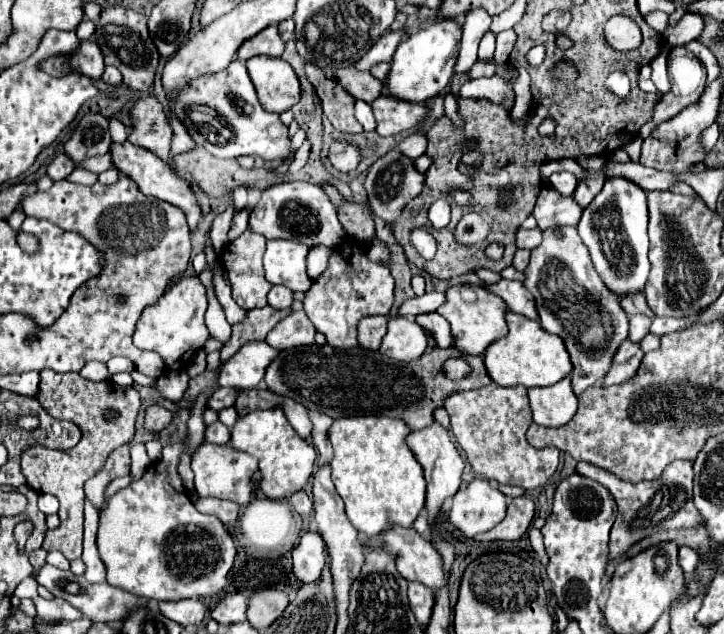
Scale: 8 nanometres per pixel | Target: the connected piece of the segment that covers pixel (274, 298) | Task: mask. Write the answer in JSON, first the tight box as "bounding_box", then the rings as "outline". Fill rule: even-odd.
{"bounding_box":[267,287,293,309],"outline":[[[273,287],[267,293],[267,303],[273,309],[287,309],[293,303],[293,291],[289,291],[287,287]]]}

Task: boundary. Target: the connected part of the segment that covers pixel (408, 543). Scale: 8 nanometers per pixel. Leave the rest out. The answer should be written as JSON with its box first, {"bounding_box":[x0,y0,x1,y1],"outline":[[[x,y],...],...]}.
{"bounding_box":[379,527,447,591],"outline":[[[393,527],[393,531],[385,531],[385,535],[379,535],[379,539],[385,543],[383,549],[397,555],[397,569],[401,575],[405,575],[407,581],[423,583],[433,591],[447,585],[439,551],[431,545],[429,539],[415,533],[415,529]]]}

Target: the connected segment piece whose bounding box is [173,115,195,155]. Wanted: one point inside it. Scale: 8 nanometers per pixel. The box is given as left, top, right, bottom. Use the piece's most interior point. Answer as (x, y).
(181, 142)

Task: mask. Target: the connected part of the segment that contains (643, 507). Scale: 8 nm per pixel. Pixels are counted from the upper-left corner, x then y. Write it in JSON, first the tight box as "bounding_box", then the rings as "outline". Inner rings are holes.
{"bounding_box":[575,459,703,559],"outline":[[[687,459],[673,461],[669,463],[669,467],[665,467],[659,479],[641,481],[641,483],[625,483],[615,475],[609,475],[607,471],[601,471],[599,467],[593,467],[589,463],[577,463],[575,473],[583,477],[591,477],[593,481],[599,481],[603,487],[611,491],[611,495],[619,505],[621,513],[611,529],[609,559],[617,559],[625,555],[631,545],[635,545],[637,541],[653,533],[673,531],[673,529],[695,529],[703,525],[701,513],[693,505],[693,461],[687,461]]]}

